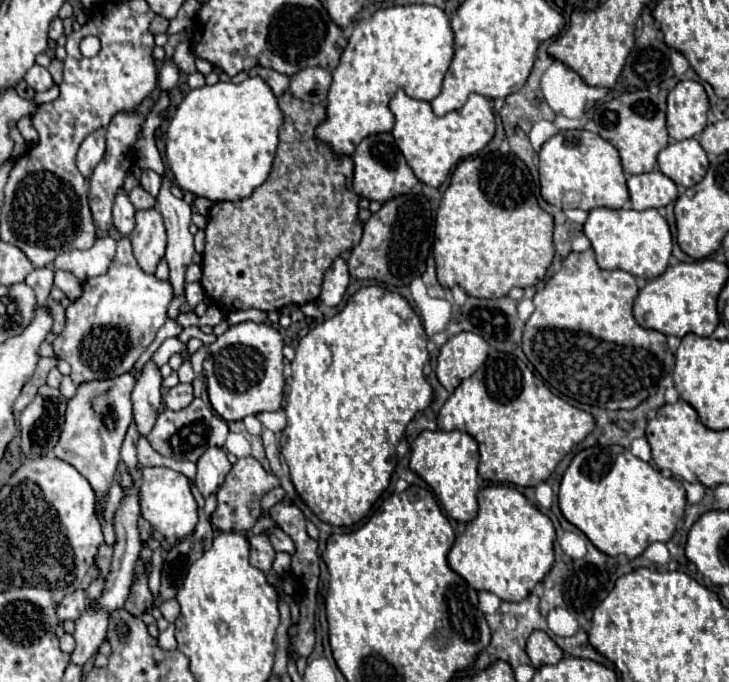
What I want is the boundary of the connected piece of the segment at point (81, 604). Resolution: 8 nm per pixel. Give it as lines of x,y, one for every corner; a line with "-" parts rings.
76,589
74,593
66,595
60,605
58,605
58,619
64,621
64,619
72,619
76,621
78,619
78,613
82,613
82,609
86,609
86,593
84,589

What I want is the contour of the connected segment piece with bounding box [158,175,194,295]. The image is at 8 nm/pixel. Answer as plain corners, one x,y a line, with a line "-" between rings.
162,175
162,187
158,193
158,209
164,217
166,233
168,233
168,247
166,247
166,261
170,265
170,283
174,287
174,293
180,295
184,291
184,275
186,267
192,263
194,245
192,245
192,233
190,233
190,213
192,207
176,199
170,191
172,181
168,175

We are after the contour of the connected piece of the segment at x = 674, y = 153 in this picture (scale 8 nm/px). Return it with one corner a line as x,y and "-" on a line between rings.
696,139
670,143
658,153
658,167
676,185
696,185
708,169
708,157

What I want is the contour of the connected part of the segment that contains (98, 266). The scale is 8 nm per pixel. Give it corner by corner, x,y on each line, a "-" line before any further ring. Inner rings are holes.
106,235
96,239
96,243
86,251
68,251
58,255
52,265
54,269
66,269
72,271
80,281
86,281
90,277
98,277
108,271
112,259
116,253
116,241

